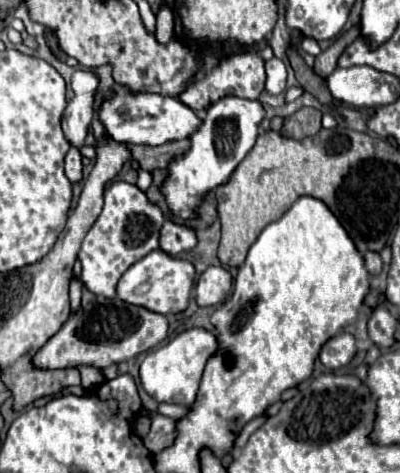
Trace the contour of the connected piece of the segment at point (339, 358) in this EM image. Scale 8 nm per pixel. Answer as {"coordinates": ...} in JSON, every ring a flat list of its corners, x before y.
{"coordinates":[[341,332,337,336,333,336,321,350,319,360,323,362,325,368,329,370,337,370,343,368,351,362,351,358,355,356,355,338,347,332]]}

